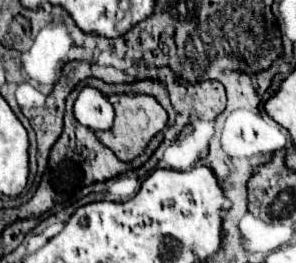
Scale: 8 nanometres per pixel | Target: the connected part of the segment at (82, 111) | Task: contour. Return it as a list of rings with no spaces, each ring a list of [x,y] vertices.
[[[85,86],[75,100],[75,118],[91,130],[107,130],[113,124],[113,106],[97,88]]]

